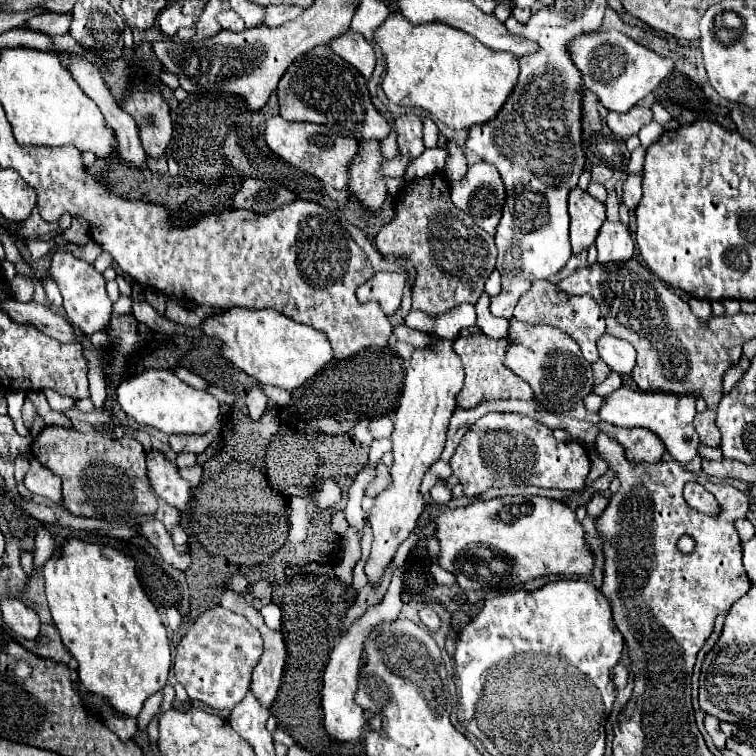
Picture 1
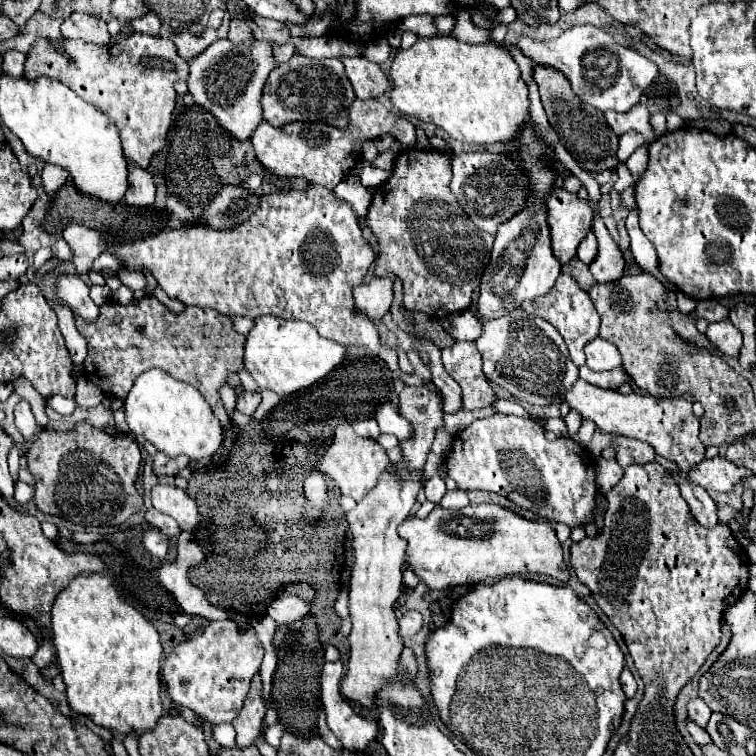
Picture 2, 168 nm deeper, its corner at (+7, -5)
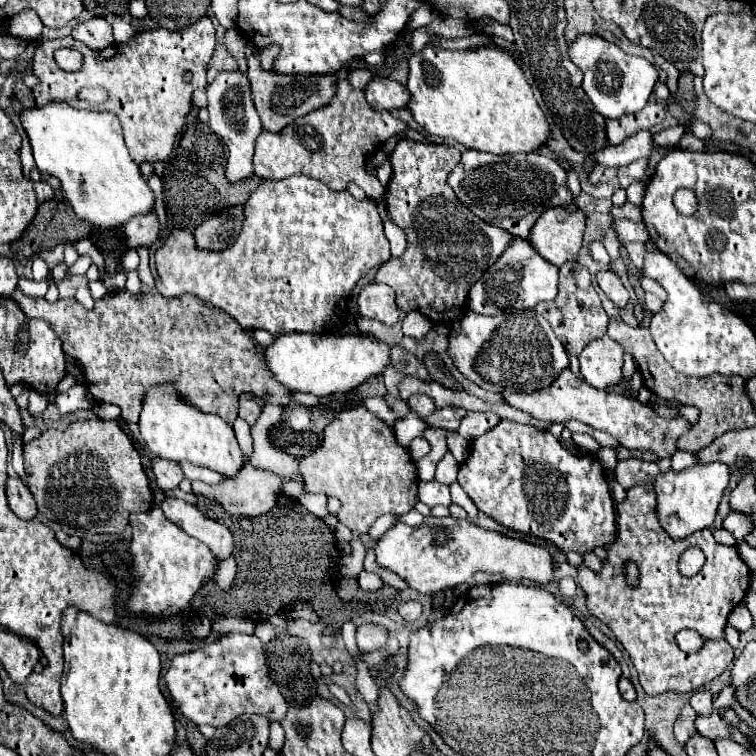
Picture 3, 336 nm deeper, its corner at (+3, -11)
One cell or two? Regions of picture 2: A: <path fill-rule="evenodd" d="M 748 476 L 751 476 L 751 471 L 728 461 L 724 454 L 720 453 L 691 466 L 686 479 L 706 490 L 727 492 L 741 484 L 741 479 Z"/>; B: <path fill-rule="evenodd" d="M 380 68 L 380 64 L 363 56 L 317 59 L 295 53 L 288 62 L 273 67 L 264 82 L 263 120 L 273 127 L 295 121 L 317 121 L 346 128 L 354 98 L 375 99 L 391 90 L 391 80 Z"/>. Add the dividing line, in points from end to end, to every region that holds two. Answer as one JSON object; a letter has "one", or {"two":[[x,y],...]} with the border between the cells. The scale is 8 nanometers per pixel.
{"A":"one","B":{"two":[[341,58],[345,75],[349,80],[355,97]]}}

